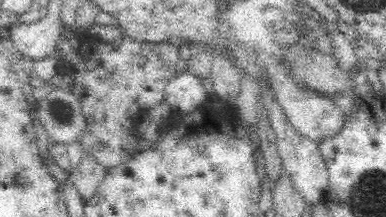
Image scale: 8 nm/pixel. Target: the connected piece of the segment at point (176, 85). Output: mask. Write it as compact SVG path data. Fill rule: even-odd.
M189 68L176 71L176 74L165 84L162 93L164 101L173 108L181 110L195 109L207 97L207 91L201 84L202 77Z

